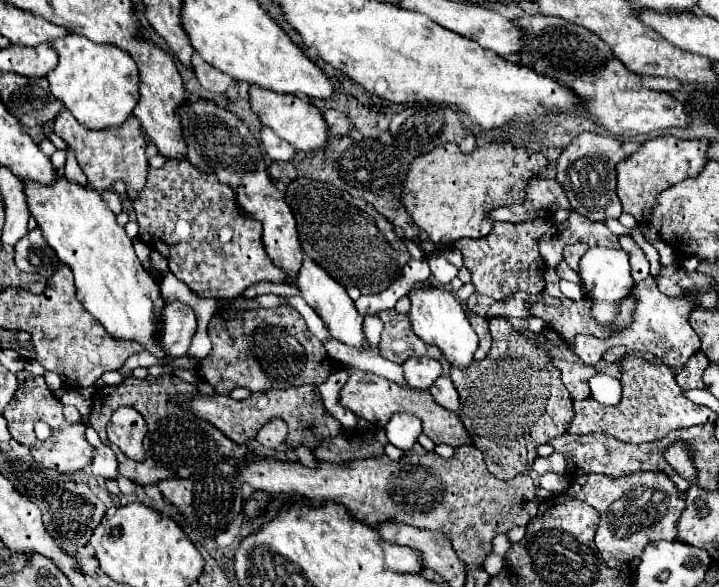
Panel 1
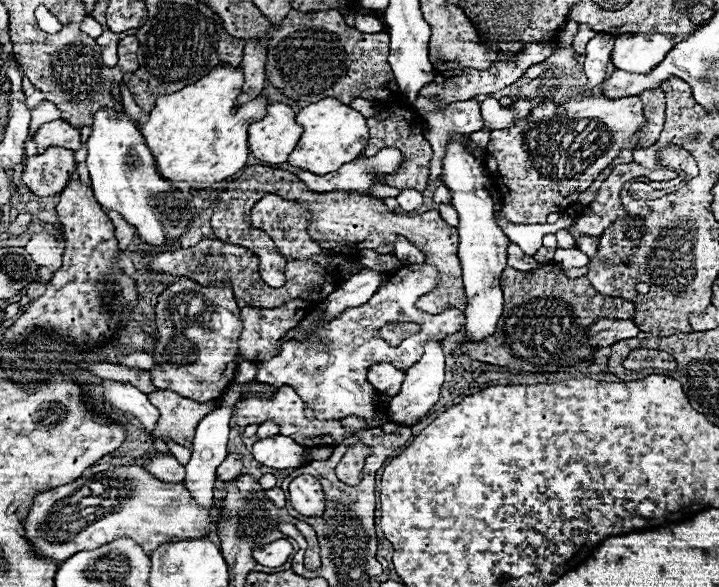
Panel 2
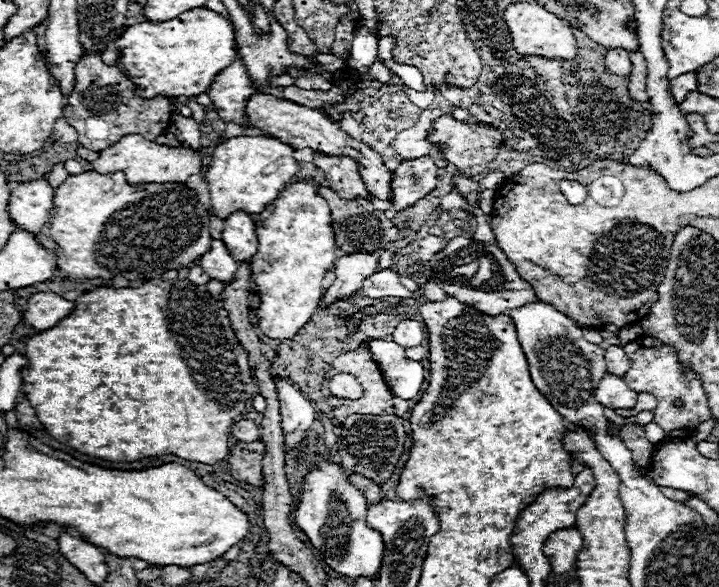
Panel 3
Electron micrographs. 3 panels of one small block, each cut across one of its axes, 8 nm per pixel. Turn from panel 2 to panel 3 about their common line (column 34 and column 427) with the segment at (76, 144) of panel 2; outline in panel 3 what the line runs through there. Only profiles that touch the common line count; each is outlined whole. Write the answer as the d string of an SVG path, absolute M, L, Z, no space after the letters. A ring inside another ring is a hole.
M440 116L434 120L432 130L428 132L426 140L442 154L444 160L456 164L460 172L474 176L474 174L484 172L484 166L496 158L502 136L500 136L500 132L496 132L494 128L490 128L486 124L476 124L476 126L474 124L462 124L462 122L454 120L452 116Z

